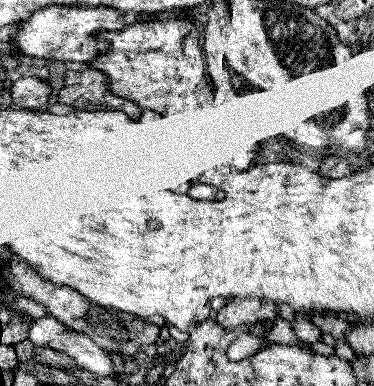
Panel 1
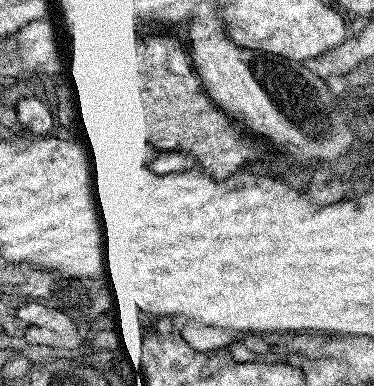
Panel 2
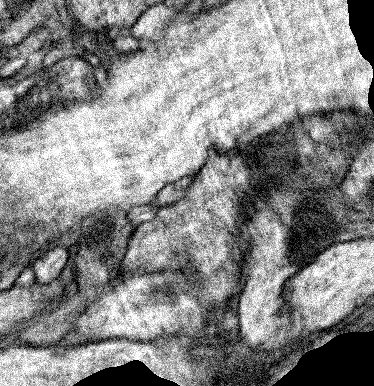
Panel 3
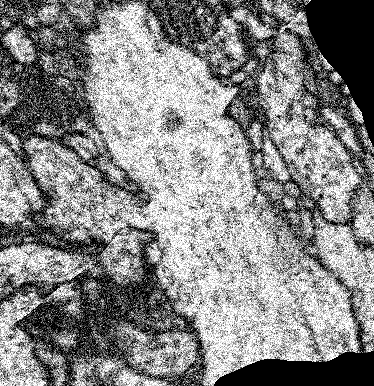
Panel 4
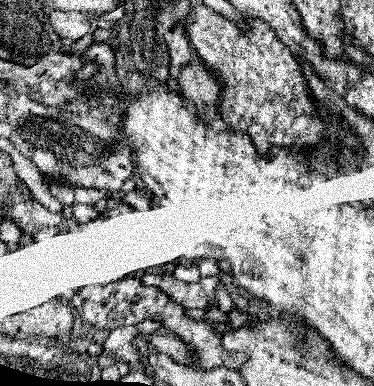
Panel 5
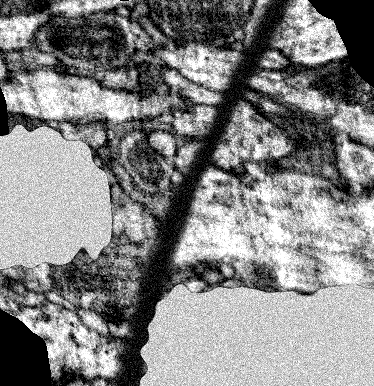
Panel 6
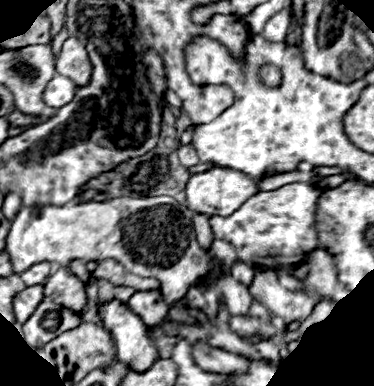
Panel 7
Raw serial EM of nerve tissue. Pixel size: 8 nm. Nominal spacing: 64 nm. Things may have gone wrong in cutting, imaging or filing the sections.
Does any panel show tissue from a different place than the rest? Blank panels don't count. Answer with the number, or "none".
7

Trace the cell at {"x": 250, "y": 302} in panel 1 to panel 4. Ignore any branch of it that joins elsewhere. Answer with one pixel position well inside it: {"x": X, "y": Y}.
{"x": 275, "y": 166}

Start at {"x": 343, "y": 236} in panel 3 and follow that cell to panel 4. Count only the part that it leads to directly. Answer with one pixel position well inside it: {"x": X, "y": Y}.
{"x": 53, "y": 358}

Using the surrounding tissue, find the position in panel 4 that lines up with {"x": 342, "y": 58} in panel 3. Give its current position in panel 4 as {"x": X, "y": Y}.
{"x": 238, "y": 343}

